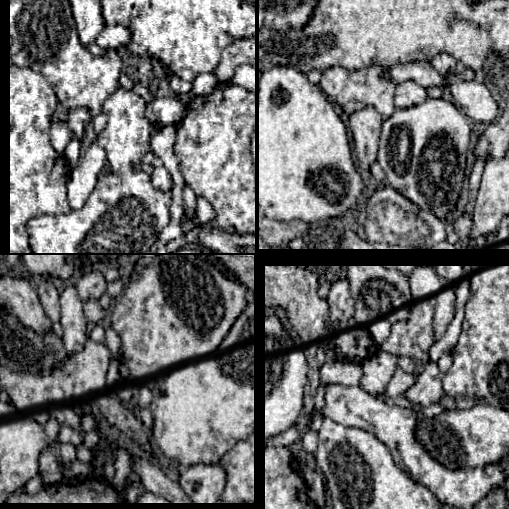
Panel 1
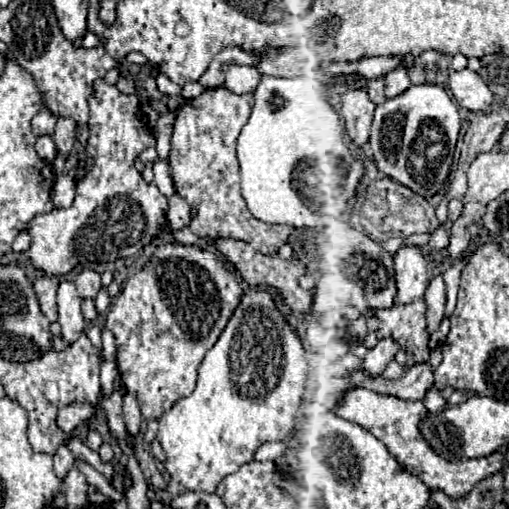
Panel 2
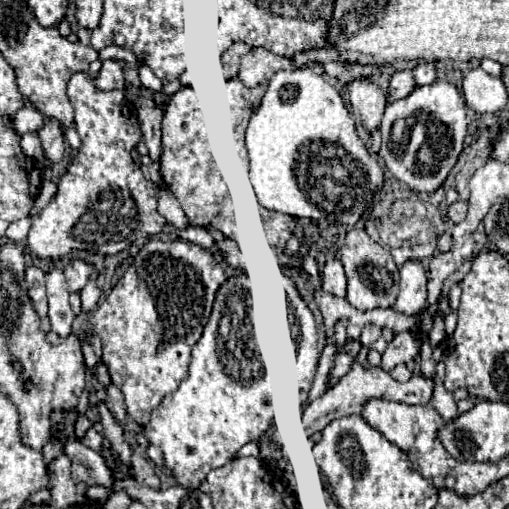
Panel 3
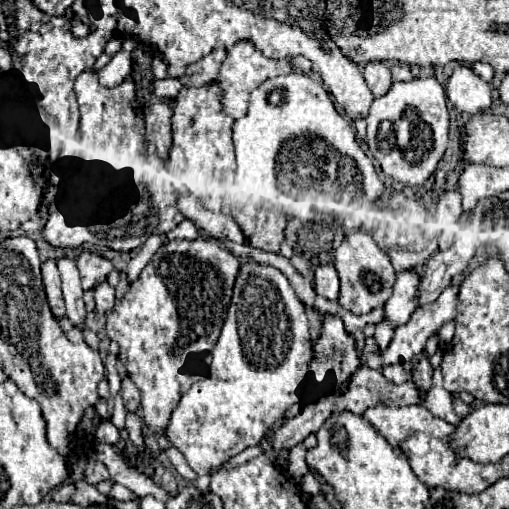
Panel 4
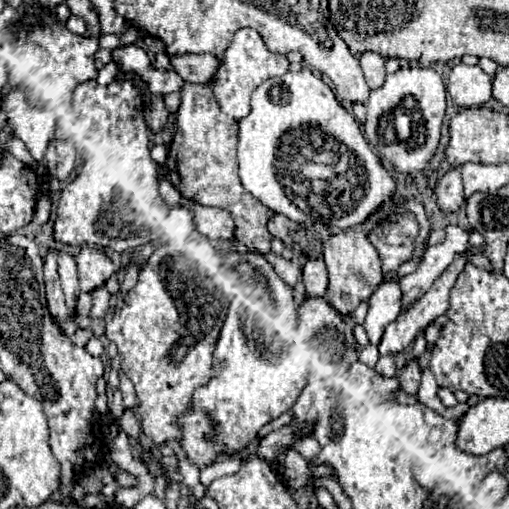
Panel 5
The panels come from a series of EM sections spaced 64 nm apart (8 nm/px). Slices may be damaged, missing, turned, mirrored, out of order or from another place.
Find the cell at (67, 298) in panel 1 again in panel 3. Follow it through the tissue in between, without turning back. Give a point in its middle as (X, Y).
(60, 313)

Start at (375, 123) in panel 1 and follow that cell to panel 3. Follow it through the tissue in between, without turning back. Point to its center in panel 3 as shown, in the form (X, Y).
(368, 102)

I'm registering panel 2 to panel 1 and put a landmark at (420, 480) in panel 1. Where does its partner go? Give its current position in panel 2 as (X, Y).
(413, 474)

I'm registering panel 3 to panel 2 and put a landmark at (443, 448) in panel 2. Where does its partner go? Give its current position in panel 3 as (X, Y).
(454, 453)

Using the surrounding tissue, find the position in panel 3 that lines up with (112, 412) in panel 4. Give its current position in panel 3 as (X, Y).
(95, 414)

